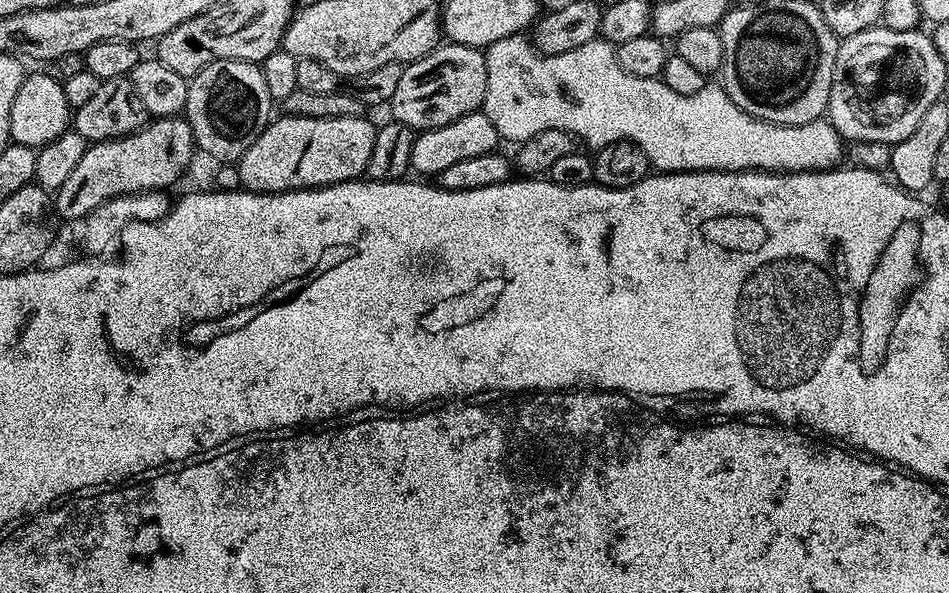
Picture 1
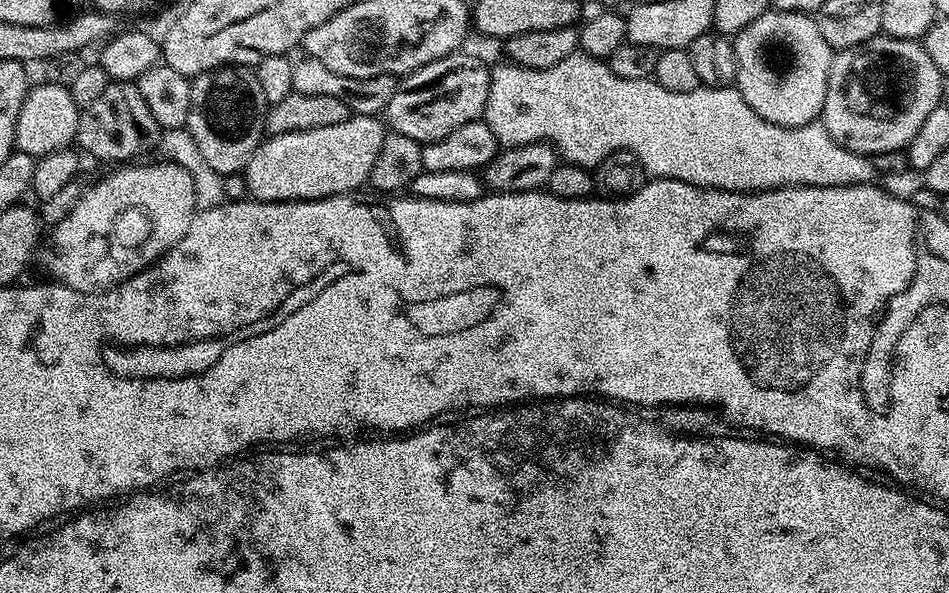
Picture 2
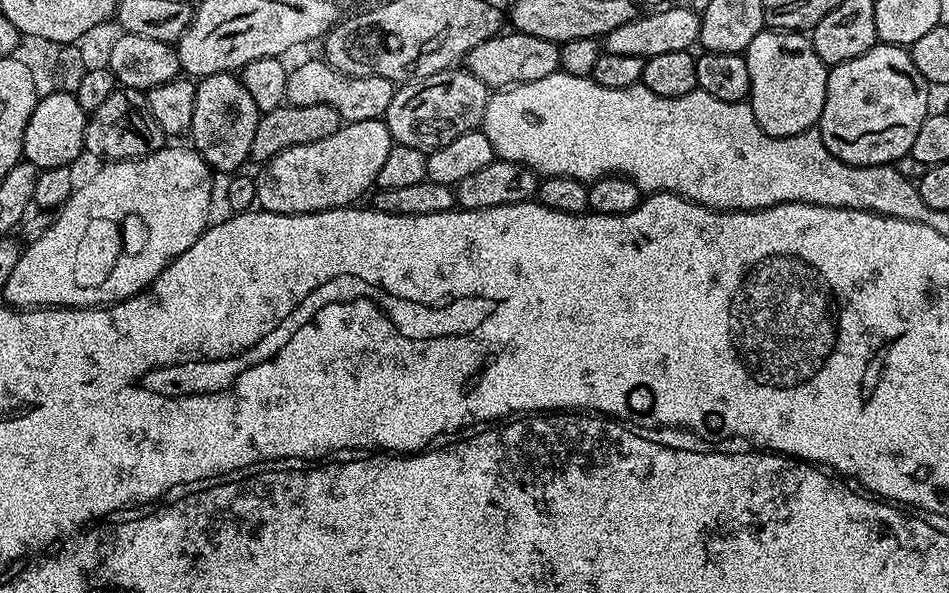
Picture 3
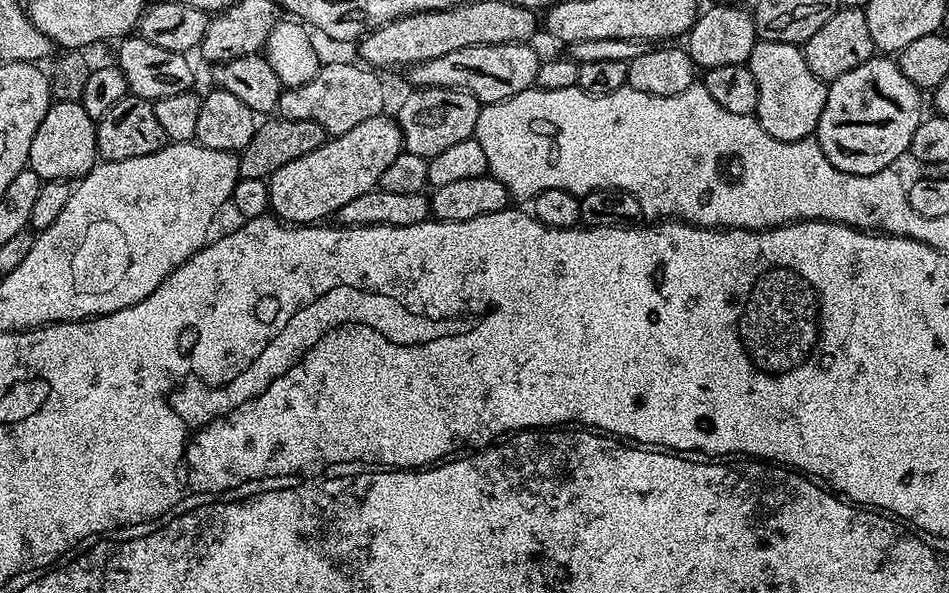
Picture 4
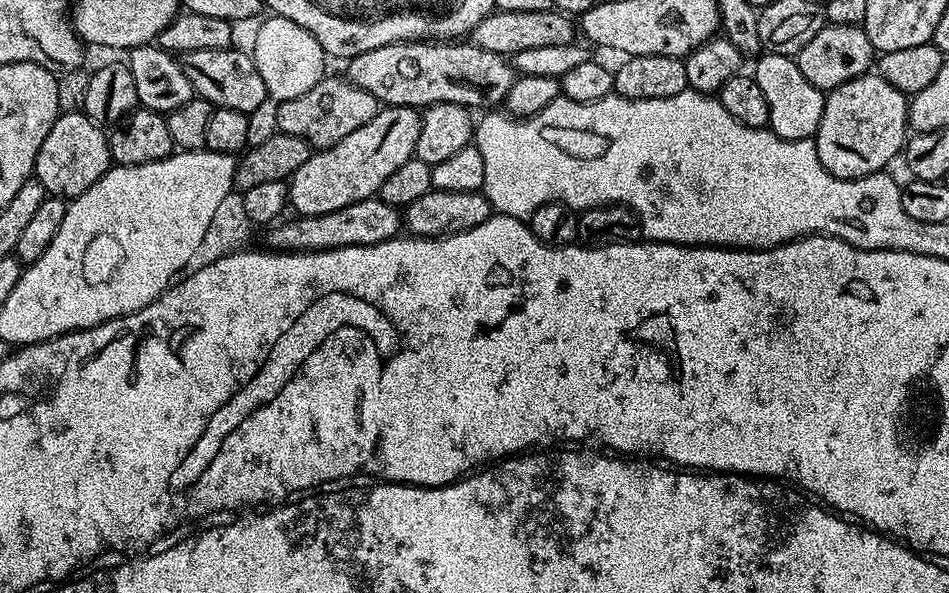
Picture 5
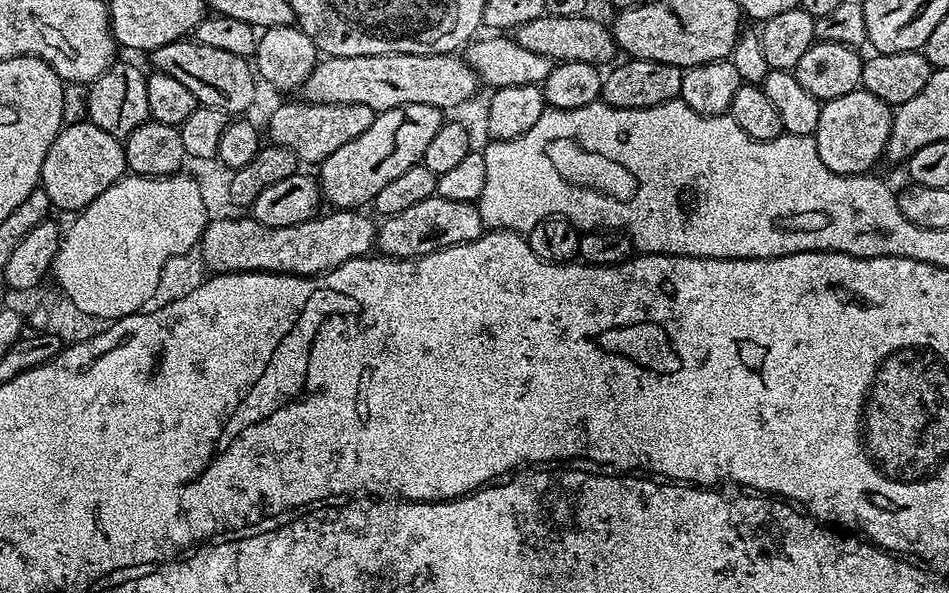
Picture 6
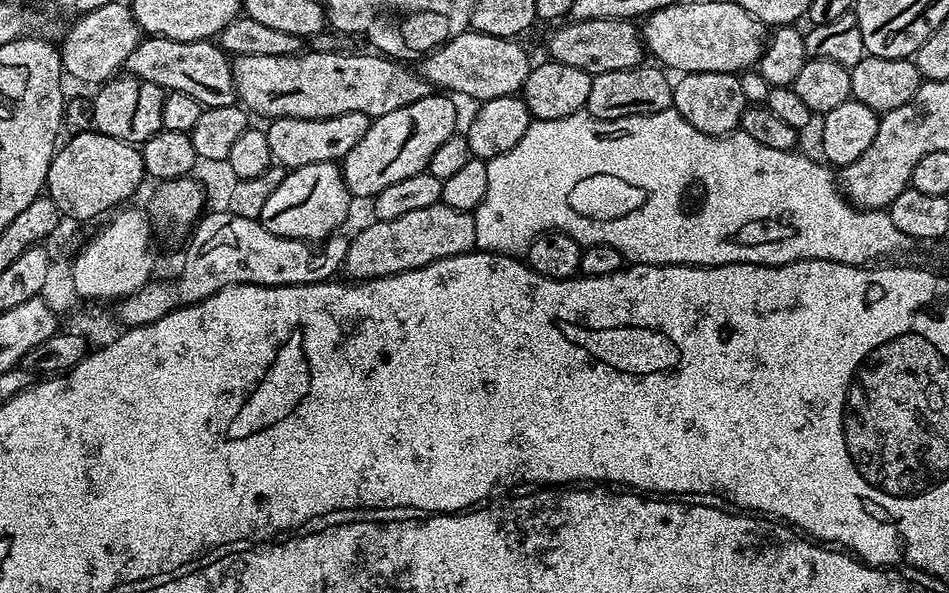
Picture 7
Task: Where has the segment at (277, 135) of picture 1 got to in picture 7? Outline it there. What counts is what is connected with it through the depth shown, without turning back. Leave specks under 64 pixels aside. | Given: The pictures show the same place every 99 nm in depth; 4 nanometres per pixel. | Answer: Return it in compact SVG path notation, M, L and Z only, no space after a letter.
M430 94L418 102L410 102L410 106L375 117L362 142L343 158L344 185L349 193L356 198L374 198L386 190L386 186L394 186L394 182L402 182L402 178L425 171L434 150L438 150L446 138L457 135L455 102L448 94Z

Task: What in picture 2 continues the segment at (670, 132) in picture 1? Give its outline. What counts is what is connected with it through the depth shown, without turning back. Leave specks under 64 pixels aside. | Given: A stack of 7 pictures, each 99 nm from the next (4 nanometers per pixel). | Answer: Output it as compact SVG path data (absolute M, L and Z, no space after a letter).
M577 54L546 70L524 68L503 62L491 69L492 85L486 98L485 124L494 130L497 145L538 144L547 142L556 149L561 161L592 170L618 150L632 152L642 162L649 177L690 182L703 188L721 188L727 192L764 192L767 188L798 186L850 186L870 184L878 173L873 161L846 150L826 130L823 119L811 120L806 126L783 128L766 122L750 110L746 98L734 86L726 88L698 87L690 94L674 94L658 86L655 79L618 78L603 60Z

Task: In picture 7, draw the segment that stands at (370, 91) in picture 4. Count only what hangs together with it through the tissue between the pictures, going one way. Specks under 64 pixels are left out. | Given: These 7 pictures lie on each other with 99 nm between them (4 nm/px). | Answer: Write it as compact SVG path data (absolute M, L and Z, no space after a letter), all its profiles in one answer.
M338 114L334 118L278 118L267 125L270 154L279 167L286 169L310 166L314 162L340 162L358 142L362 142L366 130L370 130L373 117L366 114Z

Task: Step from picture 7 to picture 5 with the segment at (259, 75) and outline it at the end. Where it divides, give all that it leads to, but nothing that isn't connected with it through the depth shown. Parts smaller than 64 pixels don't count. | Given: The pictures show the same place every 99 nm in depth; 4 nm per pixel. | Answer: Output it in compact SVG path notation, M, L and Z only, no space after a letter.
M405 42L378 46L378 50L363 52L347 61L347 79L353 84L374 94L384 106L403 106L423 110L430 104L438 102L454 102L463 104L473 110L492 110L503 105L506 94L510 94L510 86L516 80L517 73L510 63L509 57L500 56L490 50L482 50L471 42Z

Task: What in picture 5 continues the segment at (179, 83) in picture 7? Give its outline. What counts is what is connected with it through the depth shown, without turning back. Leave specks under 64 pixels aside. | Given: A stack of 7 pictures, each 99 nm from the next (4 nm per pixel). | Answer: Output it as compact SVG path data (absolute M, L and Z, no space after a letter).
M239 47L222 50L190 50L179 57L186 78L190 78L193 93L199 99L208 100L218 108L233 108L245 114L253 114L269 99L267 88L258 68L247 51L239 52Z

